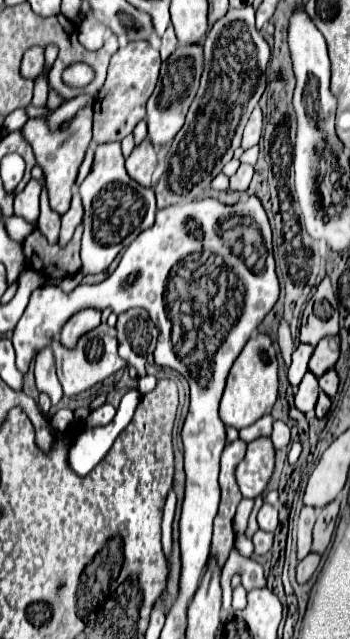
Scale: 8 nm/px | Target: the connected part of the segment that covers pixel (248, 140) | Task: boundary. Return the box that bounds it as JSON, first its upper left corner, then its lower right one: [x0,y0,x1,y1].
[241,107,263,149]

